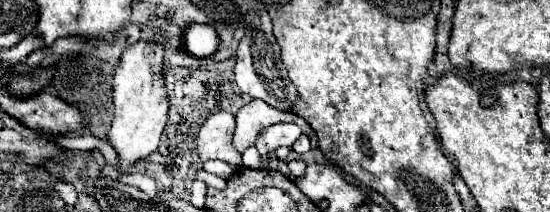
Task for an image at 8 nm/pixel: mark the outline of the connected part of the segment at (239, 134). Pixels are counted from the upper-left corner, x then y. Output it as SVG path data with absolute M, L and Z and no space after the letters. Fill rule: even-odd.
M252 100L250 104L242 106L235 116L235 121L233 146L238 152L244 152L246 148L254 146L258 134L262 130L266 130L270 124L294 122L302 129L303 134L307 136L315 134L311 126L302 117L296 116L292 112L272 108L262 100Z

